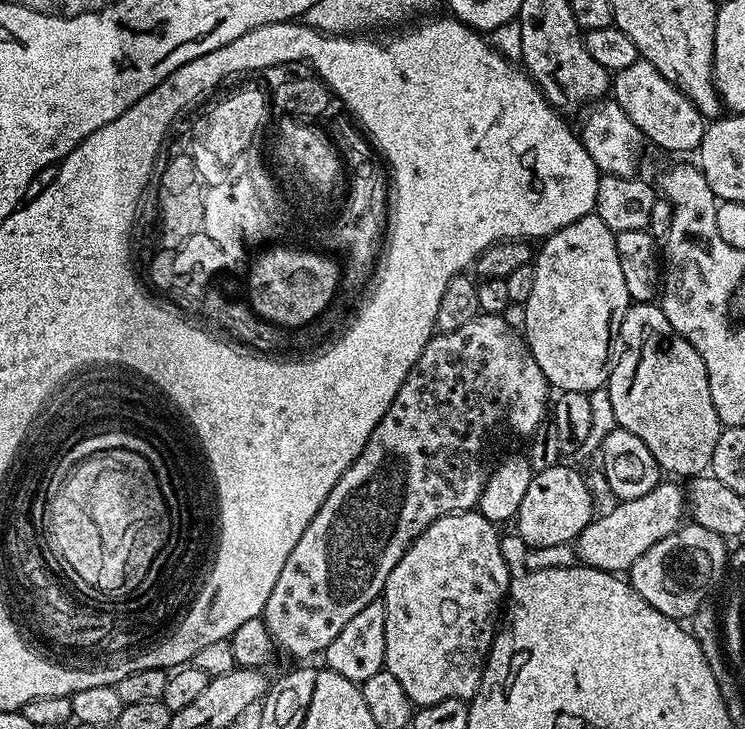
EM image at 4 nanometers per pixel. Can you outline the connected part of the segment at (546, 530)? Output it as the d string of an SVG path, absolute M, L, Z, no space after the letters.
M561 462L533 475L530 487L522 498L522 506L514 517L514 528L528 544L529 549L558 546L559 544L572 544L577 536L582 534L584 527L594 519L592 512L592 492L588 484L572 468L567 468L567 463Z

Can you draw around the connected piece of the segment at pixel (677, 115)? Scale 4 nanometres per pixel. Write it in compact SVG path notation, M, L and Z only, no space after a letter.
M641 58L634 62L634 66L626 66L626 70L615 73L610 80L610 92L649 145L657 144L668 152L695 153L699 149L706 127L705 116L690 98L686 98L686 94L682 94L682 90L662 78L650 62Z

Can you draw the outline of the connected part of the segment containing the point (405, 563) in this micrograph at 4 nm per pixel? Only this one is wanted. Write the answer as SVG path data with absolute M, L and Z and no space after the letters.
M478 510L452 512L438 518L414 540L398 566L390 570L390 578L386 578L382 593L386 622L384 666L390 674L394 674L394 678L398 678L402 690L406 690L406 698L410 698L416 708L434 706L434 702L446 702L446 698L468 702L476 695L488 652L492 648L492 639L502 620L510 583L500 538L497 525Z

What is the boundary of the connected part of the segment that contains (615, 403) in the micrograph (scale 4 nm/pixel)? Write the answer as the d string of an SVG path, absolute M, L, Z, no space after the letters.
M633 303L629 307L628 313L622 318L622 326L618 330L618 355L615 357L608 373L606 389L609 392L610 403L614 408L614 418L617 425L630 430L630 434L642 438L642 442L646 442L650 454L654 454L658 466L665 473L673 472L676 476L691 478L707 473L711 469L712 459L714 458L714 446L718 446L722 425L718 418L718 410L714 410L714 398L710 398L710 378L706 374L706 362L702 362L702 354L698 354L698 350L694 350L694 346L690 346L690 342L686 342L686 338L682 338L682 334L678 334L674 330L674 326L670 326L664 309L660 307L659 303Z

